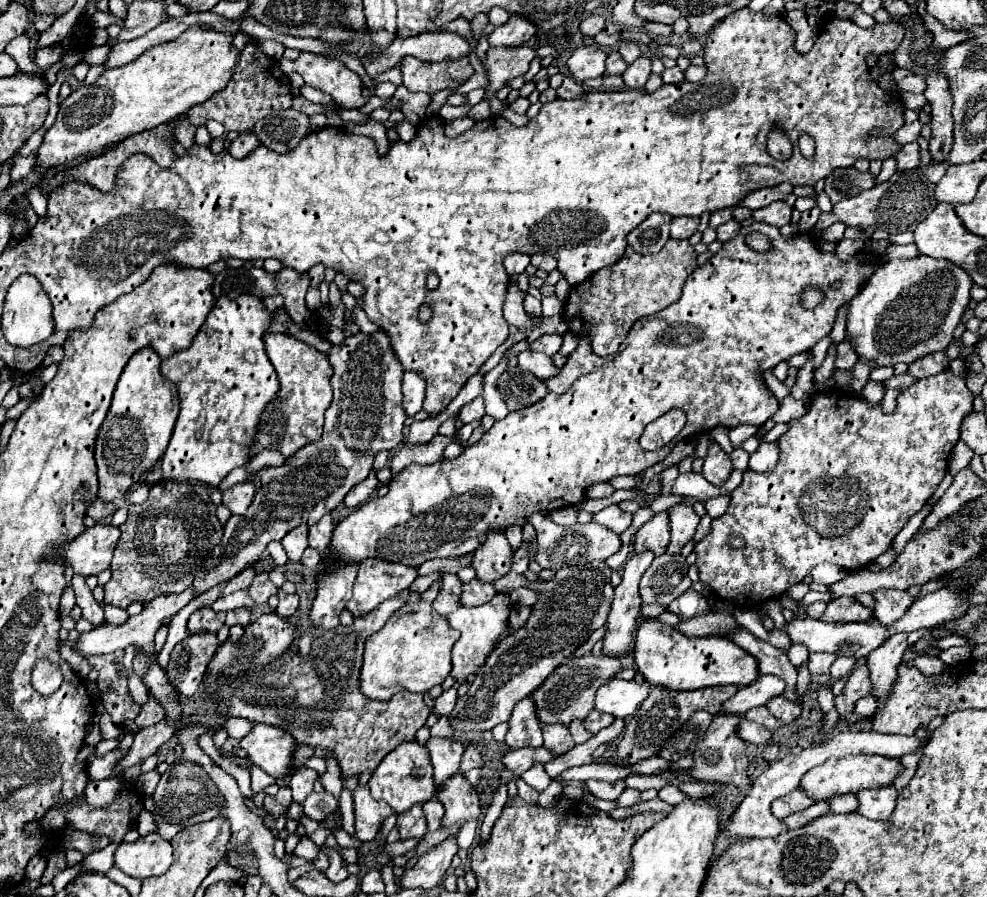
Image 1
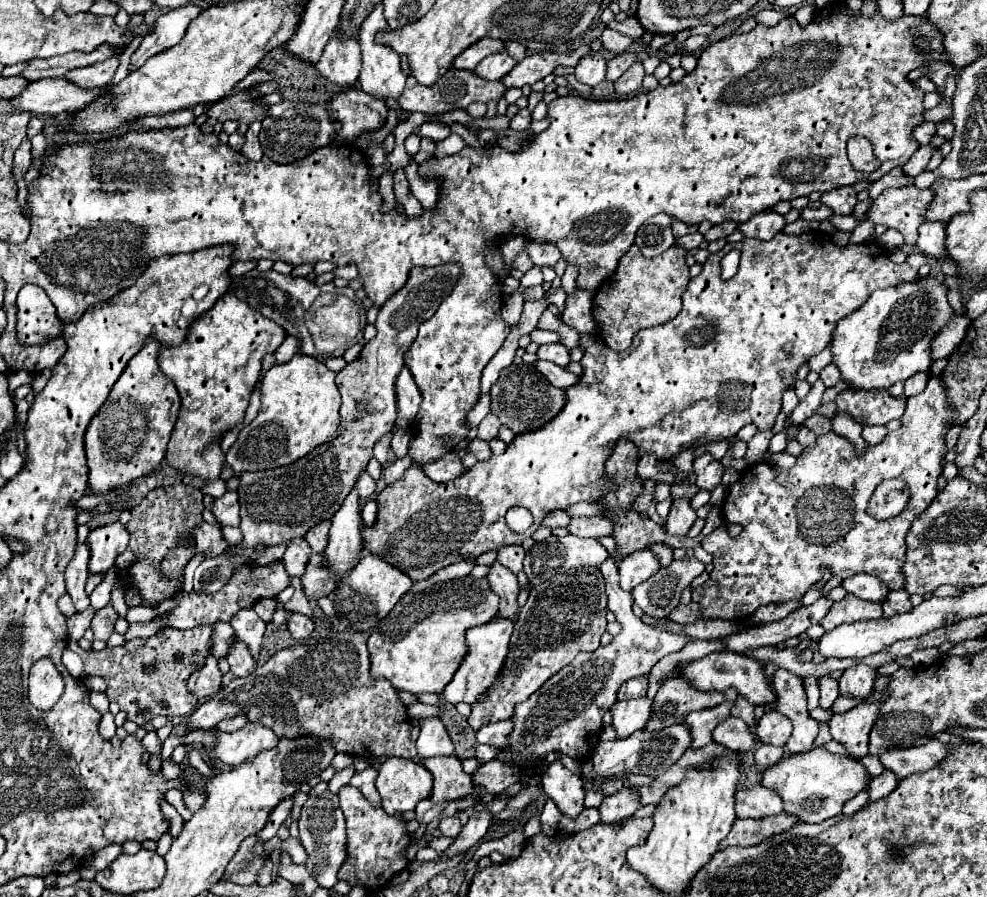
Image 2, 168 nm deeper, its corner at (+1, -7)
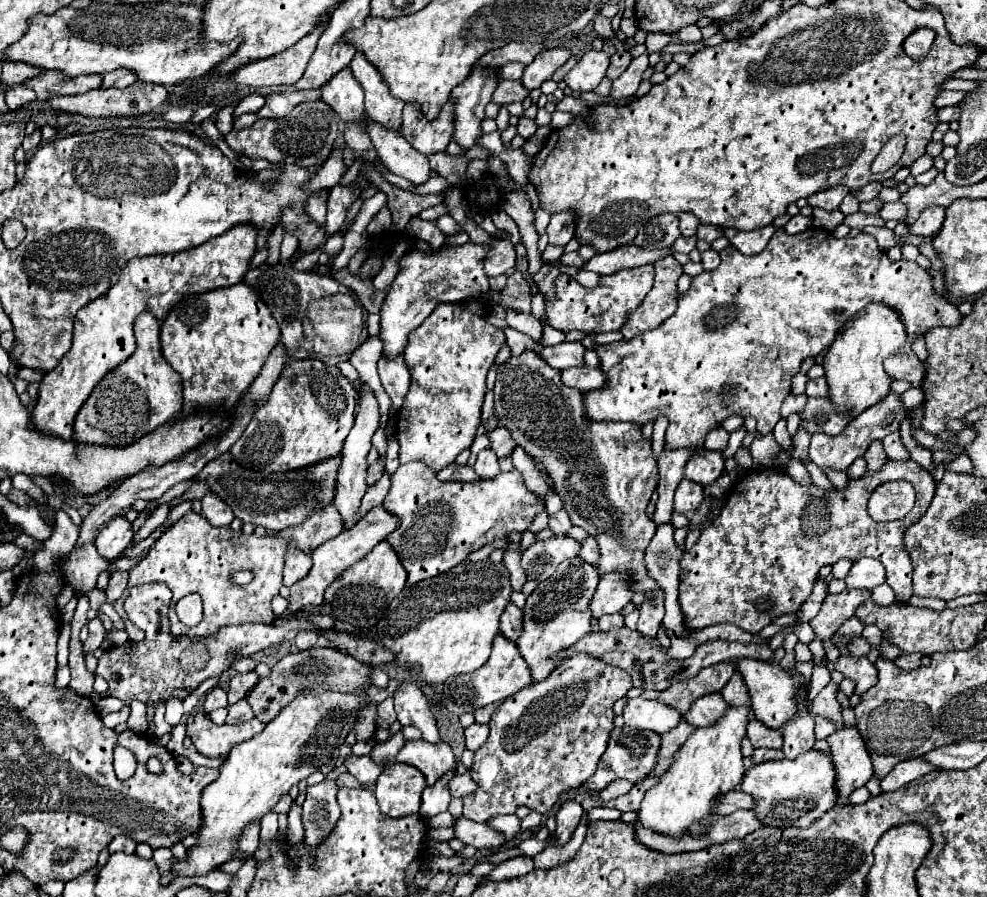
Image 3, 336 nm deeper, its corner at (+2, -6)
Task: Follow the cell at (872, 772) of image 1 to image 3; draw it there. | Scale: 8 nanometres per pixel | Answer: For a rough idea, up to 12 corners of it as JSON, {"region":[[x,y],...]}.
{"region":[[830,753],[754,765],[740,787],[770,827],[808,827],[838,801]]}

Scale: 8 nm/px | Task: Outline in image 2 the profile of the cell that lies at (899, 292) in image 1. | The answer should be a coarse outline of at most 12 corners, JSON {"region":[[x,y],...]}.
{"region":[[931,276],[875,290],[831,340],[853,390],[929,370],[953,308]]}

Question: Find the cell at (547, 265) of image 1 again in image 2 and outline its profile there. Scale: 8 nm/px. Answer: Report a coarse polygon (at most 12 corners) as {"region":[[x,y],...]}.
{"region":[[531,242],[533,264],[555,266],[559,248],[549,242]]}

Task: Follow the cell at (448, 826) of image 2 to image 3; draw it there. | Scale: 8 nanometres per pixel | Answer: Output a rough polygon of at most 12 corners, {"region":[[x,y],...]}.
{"region":[[456,819],[452,829],[460,841],[476,849],[498,849],[502,833],[484,823]]}

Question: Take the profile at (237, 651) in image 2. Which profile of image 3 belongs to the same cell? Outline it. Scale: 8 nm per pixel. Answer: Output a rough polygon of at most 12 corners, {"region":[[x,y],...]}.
{"region":[[238,673],[230,679],[228,703],[246,697],[258,681],[258,675]]}

